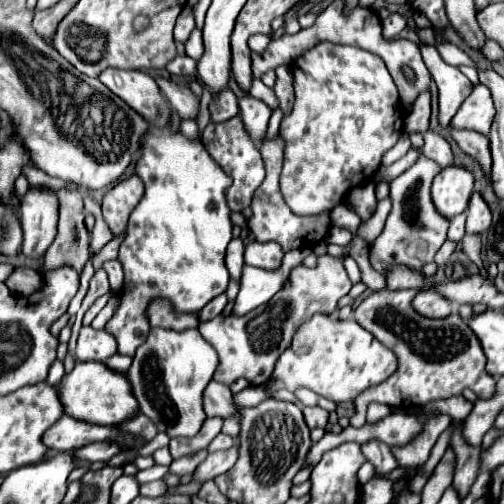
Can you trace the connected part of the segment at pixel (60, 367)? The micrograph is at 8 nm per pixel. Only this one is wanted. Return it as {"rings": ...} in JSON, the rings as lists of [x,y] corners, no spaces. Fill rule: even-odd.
{"rings":[[[56,359],[49,369],[46,382],[51,386],[56,386],[65,374],[64,365],[61,361]]]}

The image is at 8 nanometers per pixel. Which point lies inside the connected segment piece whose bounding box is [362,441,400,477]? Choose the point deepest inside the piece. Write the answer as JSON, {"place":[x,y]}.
{"place":[380,456]}

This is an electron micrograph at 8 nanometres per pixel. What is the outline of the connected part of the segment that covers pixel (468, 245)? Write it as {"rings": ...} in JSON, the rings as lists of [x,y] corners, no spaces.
{"rings":[[[465,234],[461,243],[462,243],[462,251],[469,257],[469,259],[472,262],[474,262],[479,267],[480,273],[488,277],[488,271],[484,269],[482,260],[480,257],[481,236]]]}

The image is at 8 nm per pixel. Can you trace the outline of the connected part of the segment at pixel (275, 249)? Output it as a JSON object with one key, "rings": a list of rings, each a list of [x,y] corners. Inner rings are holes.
{"rings":[[[252,241],[246,245],[244,263],[260,267],[260,269],[278,269],[282,265],[282,257],[284,257],[284,249],[278,243]]]}

